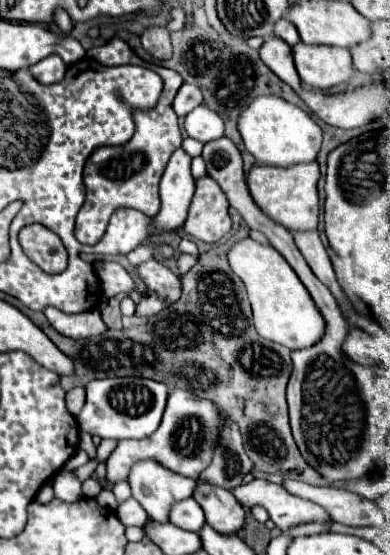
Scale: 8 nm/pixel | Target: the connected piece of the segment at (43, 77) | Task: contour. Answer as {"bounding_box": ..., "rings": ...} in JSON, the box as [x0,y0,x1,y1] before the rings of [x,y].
{"bounding_box":[30,55,66,85],"rings":[[[50,55],[42,61],[38,61],[36,65],[30,67],[30,73],[44,85],[52,85],[62,81],[64,73],[66,73],[66,65],[62,59],[58,59],[58,55]]]}

